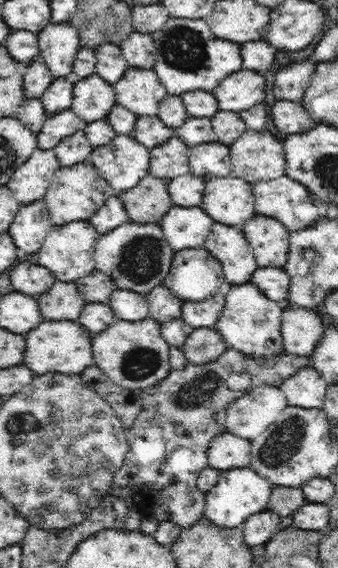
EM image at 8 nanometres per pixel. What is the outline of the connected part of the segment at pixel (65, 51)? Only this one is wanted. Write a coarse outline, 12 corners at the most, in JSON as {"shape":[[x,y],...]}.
{"shape":[[50,21],[37,34],[53,78],[73,77],[82,40],[74,21]]}

